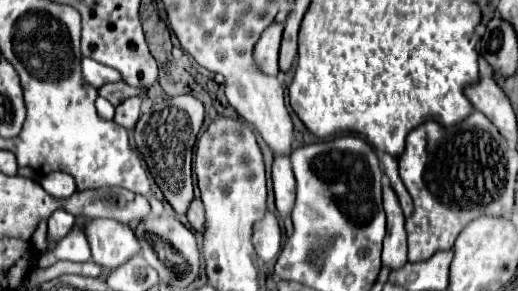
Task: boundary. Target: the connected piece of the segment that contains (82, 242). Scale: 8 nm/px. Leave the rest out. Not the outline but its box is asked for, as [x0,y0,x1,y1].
[38,218,90,268]

